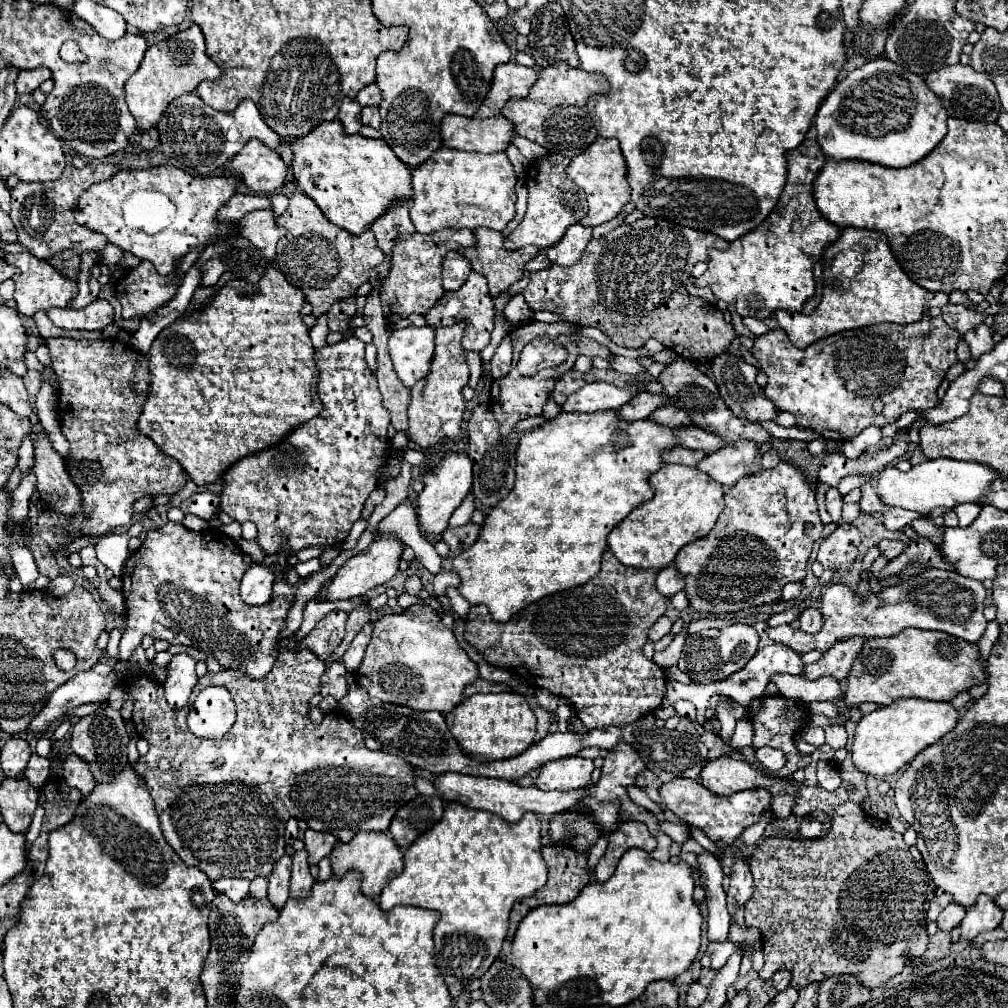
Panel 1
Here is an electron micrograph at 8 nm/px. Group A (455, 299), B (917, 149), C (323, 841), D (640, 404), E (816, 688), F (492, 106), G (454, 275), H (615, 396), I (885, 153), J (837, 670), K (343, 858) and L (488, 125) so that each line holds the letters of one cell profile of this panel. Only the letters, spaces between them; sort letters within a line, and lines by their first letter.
A
B I
C
D
E
F
G
H
J
K
L

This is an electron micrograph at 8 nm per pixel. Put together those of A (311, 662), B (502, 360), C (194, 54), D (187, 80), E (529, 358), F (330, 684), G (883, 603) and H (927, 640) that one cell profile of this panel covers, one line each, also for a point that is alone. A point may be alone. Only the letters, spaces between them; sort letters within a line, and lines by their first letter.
A
B
C D
E
F
G
H

